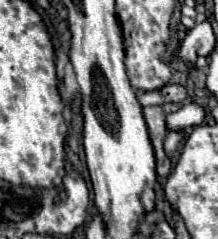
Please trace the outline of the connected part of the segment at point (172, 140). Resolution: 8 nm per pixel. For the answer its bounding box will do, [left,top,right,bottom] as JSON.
[164,133,182,157]

